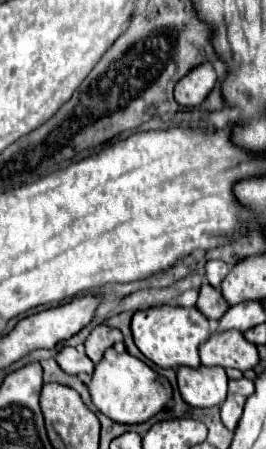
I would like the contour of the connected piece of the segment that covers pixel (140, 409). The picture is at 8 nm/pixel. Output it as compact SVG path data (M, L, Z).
M108 348L100 364L96 364L96 370L92 374L92 382L88 388L90 388L94 406L104 416L124 424L146 422L148 418L158 414L168 402L168 394L156 382L156 372L150 366L146 366L142 360L134 358L132 354L128 352L118 354L114 348Z

